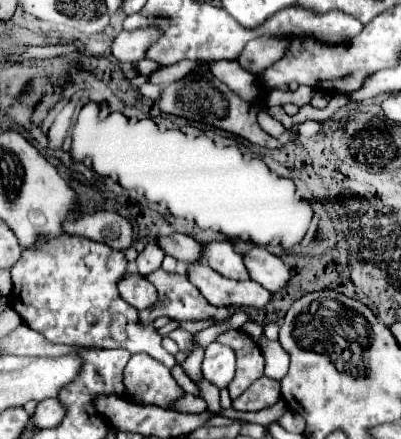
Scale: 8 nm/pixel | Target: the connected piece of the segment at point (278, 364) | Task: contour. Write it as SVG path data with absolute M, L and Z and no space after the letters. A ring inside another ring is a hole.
M265 335L263 339L263 357L265 357L265 375L271 377L273 381L279 381L281 377L287 375L289 369L289 353L277 343L277 341L269 341Z

